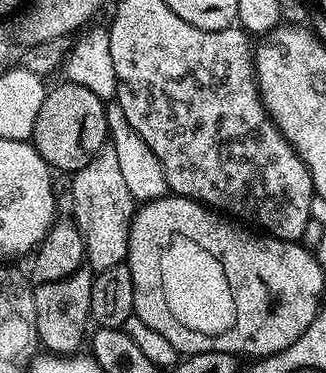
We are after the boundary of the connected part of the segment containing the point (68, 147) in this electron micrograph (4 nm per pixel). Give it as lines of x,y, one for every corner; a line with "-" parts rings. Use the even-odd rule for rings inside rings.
64,80
62,84
55,86
52,84
48,88
41,103
41,111
37,111
37,123
33,123
30,142
52,170
60,169
64,175
70,175
85,167
85,163
89,163
89,159
93,159
93,155
97,155
97,151
103,148
108,140
107,105
97,95
93,95
89,87
81,87
68,80

